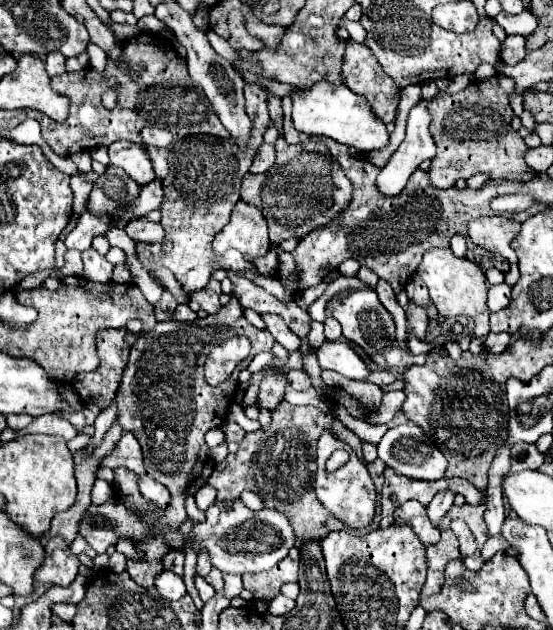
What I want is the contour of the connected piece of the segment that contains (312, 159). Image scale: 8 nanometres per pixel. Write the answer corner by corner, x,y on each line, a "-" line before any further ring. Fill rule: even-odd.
269,94
271,122
279,130
275,142
277,160
265,174
247,174
241,186
241,200
259,208
269,224
271,244
281,244
289,238
305,238
319,226
327,226
333,218
341,216
351,202
353,186
343,174
339,162
331,156
323,142
309,142
305,146
289,146
281,136
281,98

